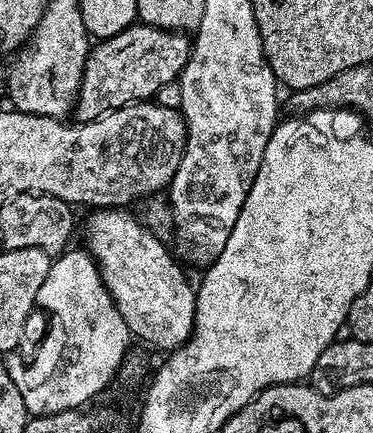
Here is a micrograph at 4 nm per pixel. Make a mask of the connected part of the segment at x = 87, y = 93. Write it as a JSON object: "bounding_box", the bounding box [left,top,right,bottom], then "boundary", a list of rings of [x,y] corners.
{"bounding_box":[77,23,191,123],"boundary":[[[141,23],[128,26],[114,37],[99,40],[86,57],[84,75],[78,88],[77,120],[82,123],[94,121],[97,117],[105,117],[111,109],[154,99],[165,84],[181,78],[191,48],[191,38],[185,32]]]}

